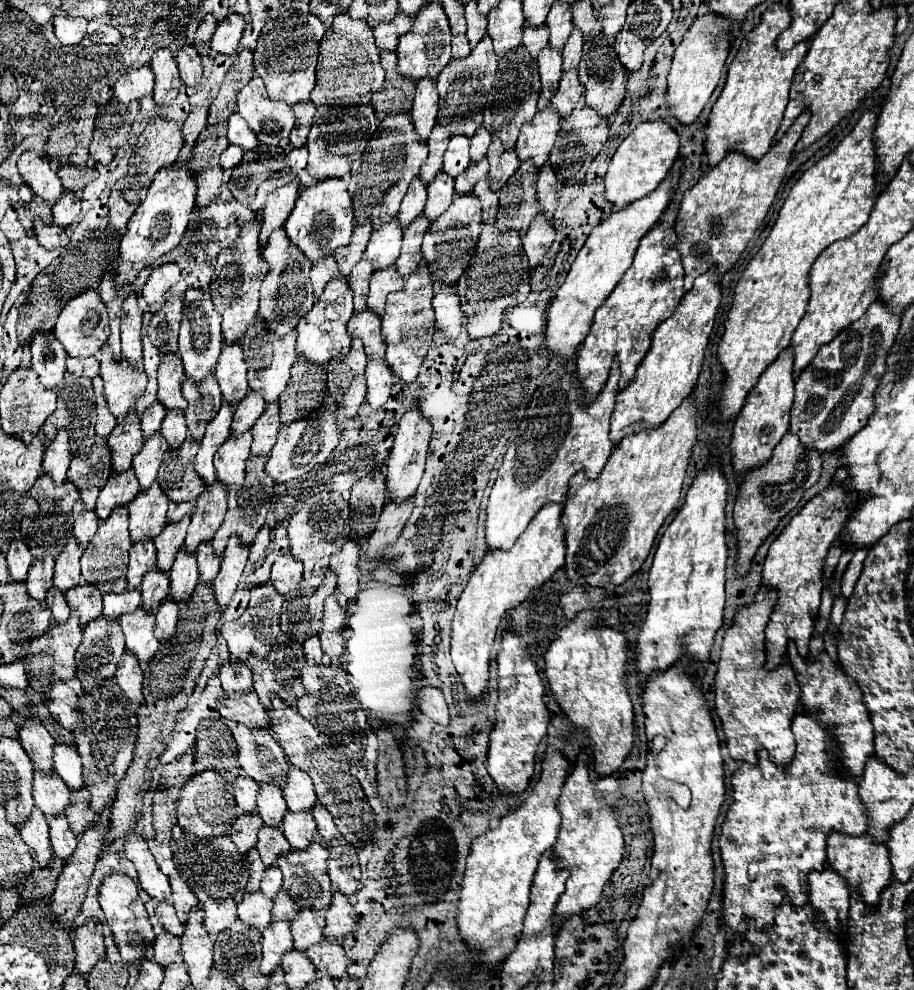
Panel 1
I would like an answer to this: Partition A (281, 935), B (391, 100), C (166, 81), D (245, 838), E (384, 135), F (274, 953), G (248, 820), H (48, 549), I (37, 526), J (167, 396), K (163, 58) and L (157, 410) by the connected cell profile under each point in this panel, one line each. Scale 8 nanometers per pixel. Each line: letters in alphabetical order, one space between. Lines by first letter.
A F
B
C K
D G
E
H I
J
L

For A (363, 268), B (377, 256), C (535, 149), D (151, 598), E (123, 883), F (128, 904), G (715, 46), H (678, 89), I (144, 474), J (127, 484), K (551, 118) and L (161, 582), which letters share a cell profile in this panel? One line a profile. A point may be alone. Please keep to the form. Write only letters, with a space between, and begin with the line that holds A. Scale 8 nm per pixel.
A
B
C K
D L
E F
G H
I
J

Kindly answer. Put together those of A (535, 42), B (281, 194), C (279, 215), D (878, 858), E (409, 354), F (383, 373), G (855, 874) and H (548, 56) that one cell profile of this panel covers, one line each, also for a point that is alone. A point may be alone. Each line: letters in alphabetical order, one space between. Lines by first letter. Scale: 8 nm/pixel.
A
B C
D G
E
F
H

